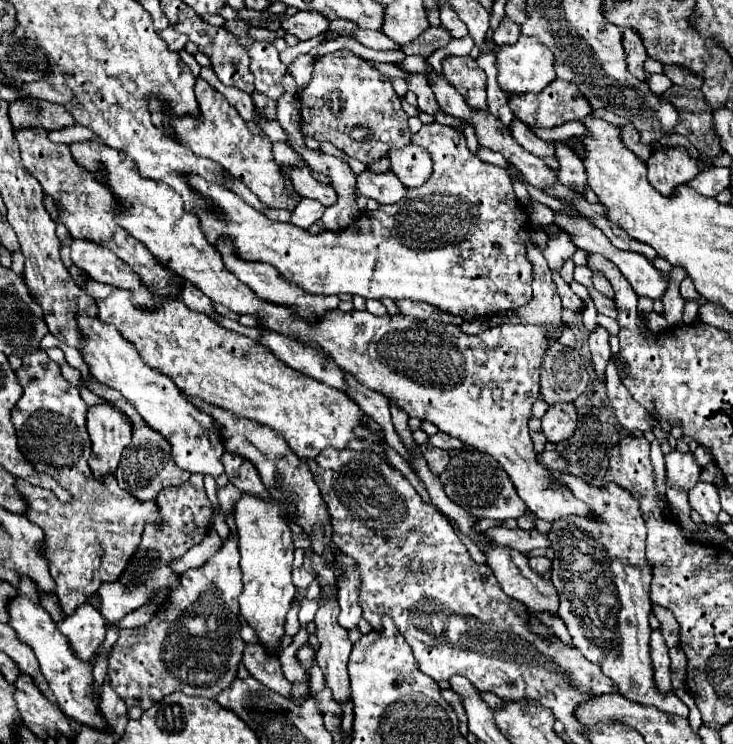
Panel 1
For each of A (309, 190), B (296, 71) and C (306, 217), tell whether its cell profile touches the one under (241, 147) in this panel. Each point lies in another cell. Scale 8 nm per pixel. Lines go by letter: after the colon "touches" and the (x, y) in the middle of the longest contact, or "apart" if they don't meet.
A: touches (298, 193)
B: apart
C: touches (297, 205)

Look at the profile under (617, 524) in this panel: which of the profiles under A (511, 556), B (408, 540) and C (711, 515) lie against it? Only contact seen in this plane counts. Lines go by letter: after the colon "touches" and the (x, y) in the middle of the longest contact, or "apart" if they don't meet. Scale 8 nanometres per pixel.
A: touches (557, 594)
B: touches (598, 666)
C: apart

